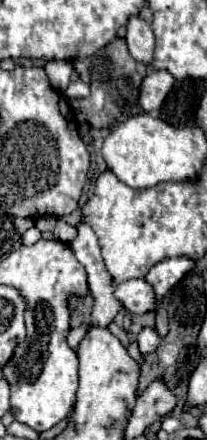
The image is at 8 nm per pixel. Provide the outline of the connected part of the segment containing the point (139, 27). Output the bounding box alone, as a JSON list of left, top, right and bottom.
[125,16,155,64]

